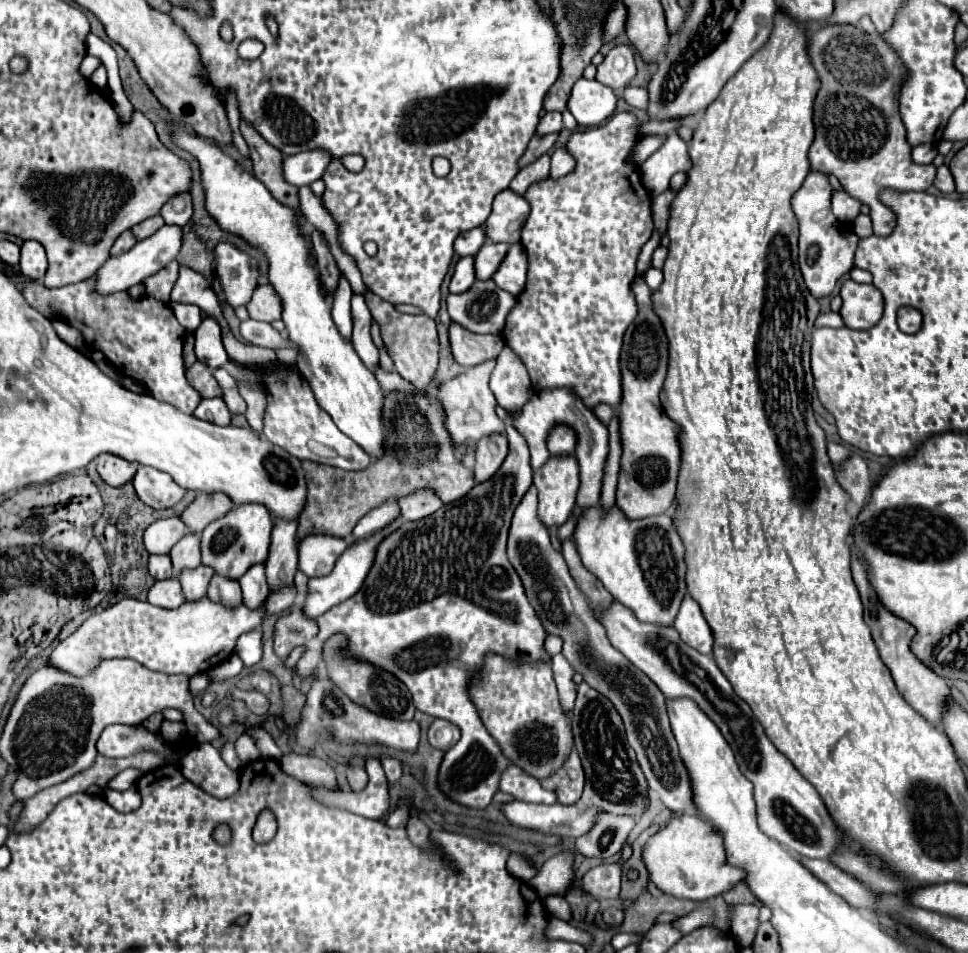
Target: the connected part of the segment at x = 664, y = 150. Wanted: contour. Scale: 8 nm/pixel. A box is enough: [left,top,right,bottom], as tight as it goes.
[640,132,692,196]

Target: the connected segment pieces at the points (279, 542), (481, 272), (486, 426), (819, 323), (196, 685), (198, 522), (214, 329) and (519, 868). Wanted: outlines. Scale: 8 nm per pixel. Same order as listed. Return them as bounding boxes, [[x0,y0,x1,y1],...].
[[266,522,298,592],[474,240,508,280],[436,360,506,446],[816,312,844,328],[190,674,208,696],[180,494,234,534],[194,318,228,370],[508,854,536,880]]

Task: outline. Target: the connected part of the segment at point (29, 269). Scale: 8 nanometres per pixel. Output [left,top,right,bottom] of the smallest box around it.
[20,240,46,280]

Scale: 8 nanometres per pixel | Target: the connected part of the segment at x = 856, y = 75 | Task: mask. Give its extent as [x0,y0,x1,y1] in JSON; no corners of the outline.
[808,26,936,238]

